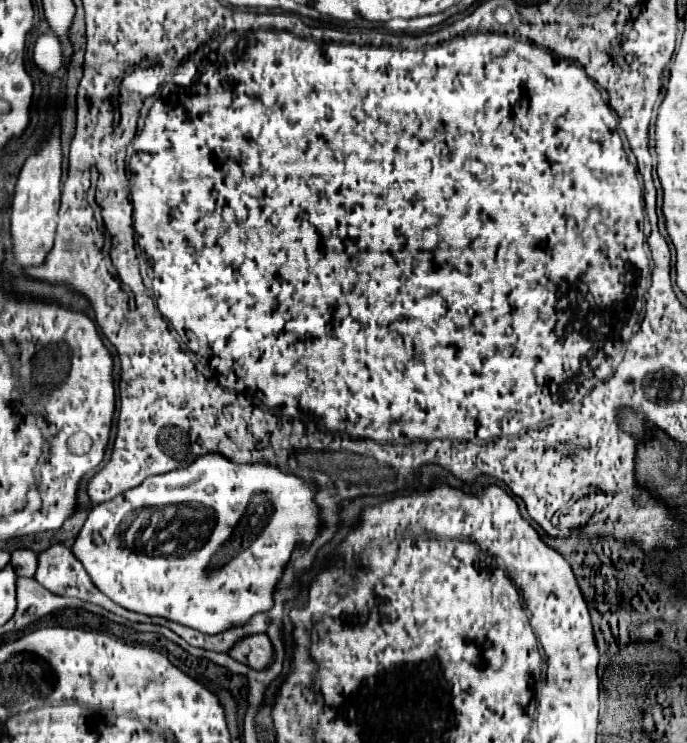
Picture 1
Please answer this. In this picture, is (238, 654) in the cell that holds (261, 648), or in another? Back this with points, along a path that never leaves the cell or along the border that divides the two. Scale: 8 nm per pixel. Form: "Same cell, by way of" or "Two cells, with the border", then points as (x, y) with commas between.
Same cell, by way of (253, 645), (248, 641)

